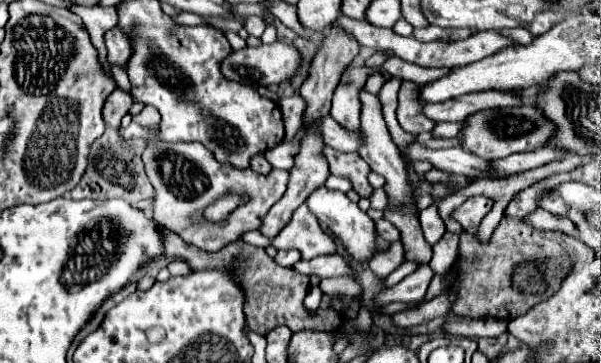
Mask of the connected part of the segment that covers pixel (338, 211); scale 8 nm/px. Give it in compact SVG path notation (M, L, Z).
M323 185L323 187L315 189L315 191L307 197L305 205L311 209L311 213L313 213L321 223L325 223L325 225L329 227L329 231L349 249L349 253L351 253L355 259L369 259L369 257L373 257L373 253L375 253L375 243L373 243L373 241L375 241L375 237L377 237L377 233L375 233L375 223L367 217L365 211L359 209L357 203L349 201L349 197L347 197L345 193L327 189L327 187Z

